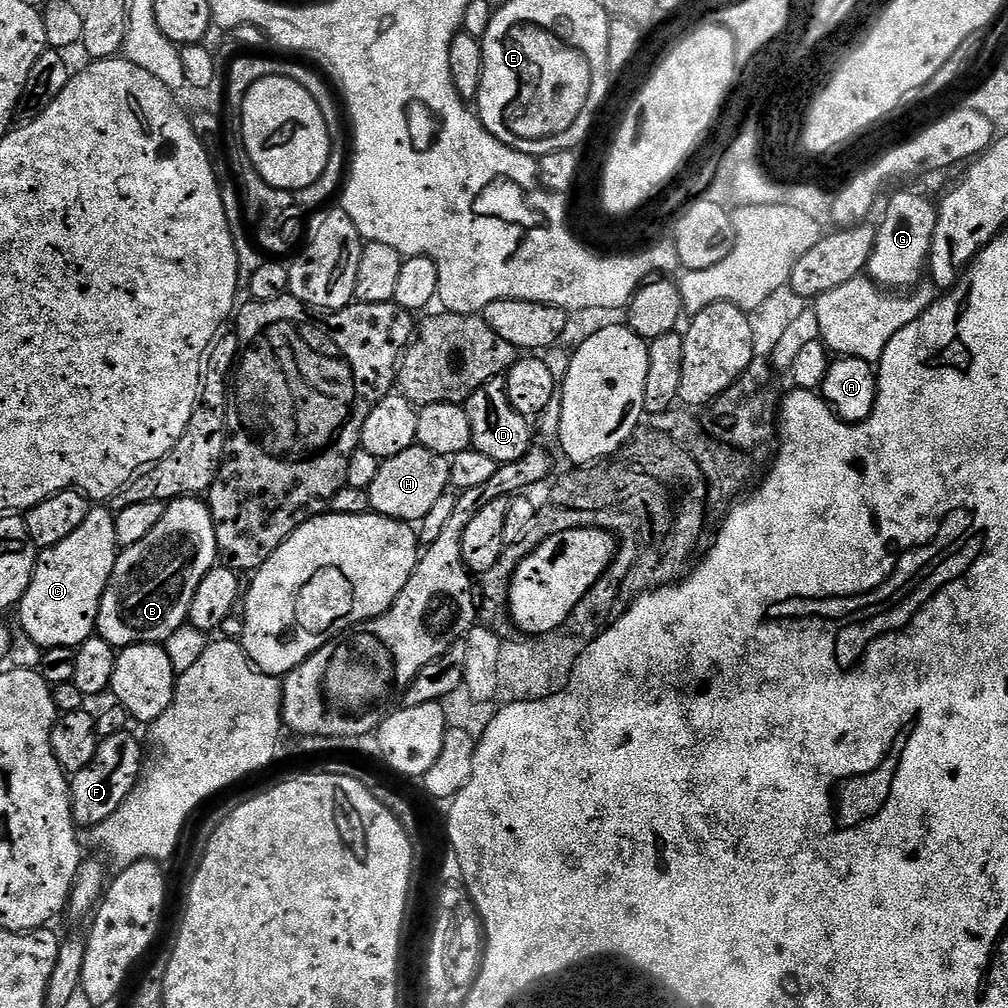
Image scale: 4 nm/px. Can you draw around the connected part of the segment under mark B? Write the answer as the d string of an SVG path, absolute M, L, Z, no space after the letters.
M182 496L179 500L171 501L171 503L165 507L158 526L154 526L154 530L150 530L150 534L146 534L146 538L142 538L142 542L134 542L134 546L123 549L123 551L117 555L116 565L112 571L112 576L108 579L108 585L106 586L104 597L100 603L100 613L96 619L96 632L103 640L110 642L112 647L117 650L128 648L131 644L164 644L176 630L186 624L188 611L192 605L192 599L198 590L198 586L202 582L202 578L206 578L206 574L209 570L217 567L217 564L218 553L216 551L216 539L214 538L214 522L212 521L212 512L208 509L207 503L205 503L203 499L194 496Z

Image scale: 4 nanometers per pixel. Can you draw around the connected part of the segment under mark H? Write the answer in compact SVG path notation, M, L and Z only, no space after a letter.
M413 446L410 450L402 450L394 458L383 461L374 482L366 489L368 494L368 507L375 515L388 516L391 520L402 520L405 522L419 522L430 514L430 509L442 494L450 488L450 470L448 469L449 457L439 456L430 450Z

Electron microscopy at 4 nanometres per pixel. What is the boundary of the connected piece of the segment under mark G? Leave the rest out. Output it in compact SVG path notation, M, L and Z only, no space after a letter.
M908 190L896 193L889 200L880 224L877 223L875 246L866 269L875 283L900 290L903 289L900 287L911 287L921 279L919 276L931 255L933 232L937 228L937 207L934 200Z

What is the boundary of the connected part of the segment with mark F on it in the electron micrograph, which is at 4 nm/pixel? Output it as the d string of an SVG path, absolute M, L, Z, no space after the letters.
M125 730L118 734L103 737L100 745L96 747L96 753L90 762L90 766L71 773L72 820L76 823L77 829L91 830L97 828L102 822L106 822L106 818L110 818L110 814L114 814L114 810L118 810L118 806L122 806L122 802L126 802L126 798L135 790L136 783L140 781L146 767L146 748L144 744L143 748L130 733L131 731Z

